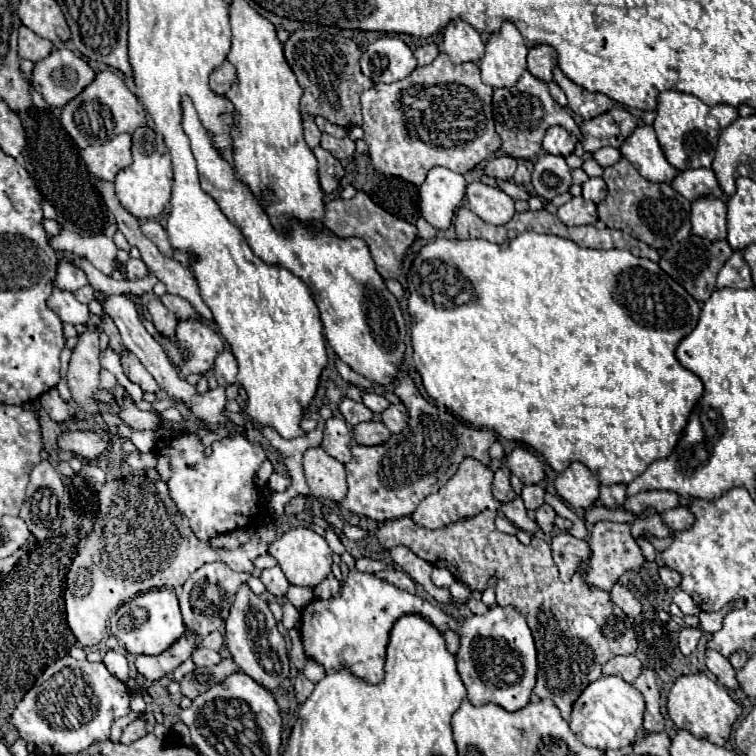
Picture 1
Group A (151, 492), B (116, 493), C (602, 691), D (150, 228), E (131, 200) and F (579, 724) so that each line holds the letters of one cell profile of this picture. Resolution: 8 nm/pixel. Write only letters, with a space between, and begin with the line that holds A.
A B
C F
D
E

